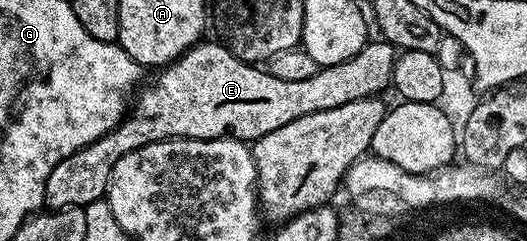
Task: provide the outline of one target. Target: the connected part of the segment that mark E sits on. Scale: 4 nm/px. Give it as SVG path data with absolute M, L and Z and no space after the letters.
M369 41L358 53L354 53L354 57L338 65L319 68L314 77L306 77L306 81L282 81L263 66L253 65L234 57L234 53L230 53L230 49L223 43L208 42L197 43L185 55L167 64L157 74L161 75L148 88L145 86L139 92L140 100L138 95L114 130L106 133L98 141L78 149L70 157L58 161L58 165L54 165L54 173L46 177L44 190L44 207L49 212L59 213L70 207L85 208L88 204L105 198L108 182L118 157L126 157L126 153L142 149L142 145L150 145L163 139L183 138L255 141L266 137L266 133L274 133L274 129L282 129L282 125L290 125L290 121L298 121L298 117L306 117L310 113L322 113L326 109L338 109L338 105L350 105L350 101L379 96L384 93L380 91L387 92L392 86L394 61L398 54L397 48L391 43Z

